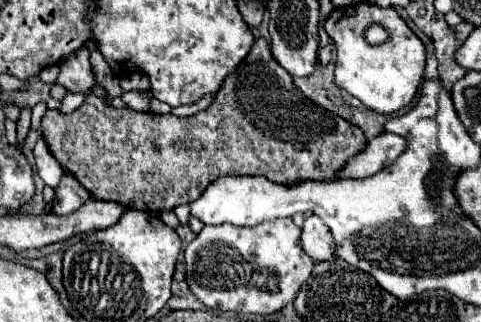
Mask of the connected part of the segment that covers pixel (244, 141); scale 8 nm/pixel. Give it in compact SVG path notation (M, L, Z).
M259 37L251 49L251 53L247 55L247 59L225 79L225 83L221 85L219 93L215 95L213 103L205 109L205 111L199 111L191 117L175 117L173 113L169 115L159 115L159 113L139 113L139 111L133 111L131 107L125 107L125 109L115 109L115 107L109 107L105 105L105 101L97 95L89 95L79 109L75 109L73 113L69 113L67 117L57 113L57 111L51 111L47 109L47 113L43 115L43 123L41 123L41 131L43 131L43 137L47 139L49 143L49 149L53 153L53 157L59 161L59 165L63 169L69 169L75 179L97 199L103 199L103 201L115 201L119 205L123 205L125 209L141 209L141 211L167 211L167 209L175 209L177 205L183 205L183 203L193 203L195 199L199 199L199 195L203 195L203 191L209 187L209 183L213 183L215 179L223 177L223 175L265 175L269 181L273 183L283 183L283 185L291 185L291 183L297 183L297 181L305 181L305 179L313 179L313 181L329 181L331 177L335 177L335 171L339 167L343 167L343 163L347 163L349 157L357 155L359 151L363 151L365 147L365 135L361 133L359 127L347 123L345 119L321 109L319 105L311 103L295 85L293 85L293 79L291 75L273 59L269 47L267 47L267 41L263 37Z

